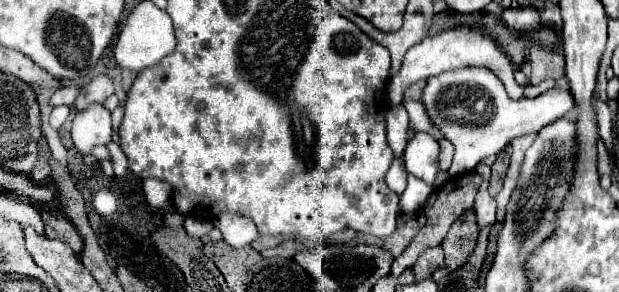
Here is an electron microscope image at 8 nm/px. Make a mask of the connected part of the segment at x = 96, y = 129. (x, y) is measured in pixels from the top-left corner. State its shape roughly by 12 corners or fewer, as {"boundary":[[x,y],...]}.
{"boundary":[[104,105],[76,113],[72,141],[80,155],[112,141]]}

